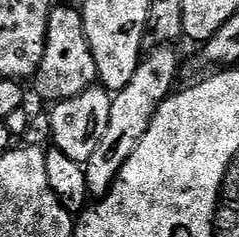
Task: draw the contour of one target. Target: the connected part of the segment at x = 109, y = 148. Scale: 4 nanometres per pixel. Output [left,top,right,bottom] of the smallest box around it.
[83,45,177,197]

